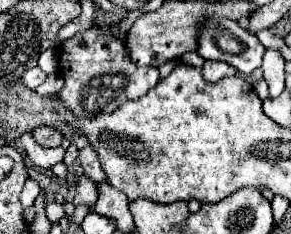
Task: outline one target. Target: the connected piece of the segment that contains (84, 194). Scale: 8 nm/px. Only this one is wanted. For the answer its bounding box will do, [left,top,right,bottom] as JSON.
[74,175,98,205]

